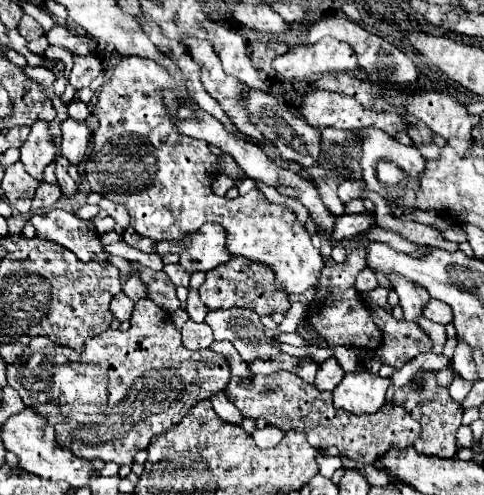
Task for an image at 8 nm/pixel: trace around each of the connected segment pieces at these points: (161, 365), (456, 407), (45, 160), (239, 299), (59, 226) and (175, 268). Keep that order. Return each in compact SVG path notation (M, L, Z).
M139 299L135 303L129 323L131 327L125 333L109 329L89 339L81 355L69 347L55 345L47 337L33 337L19 361L7 365L9 385L21 395L25 405L49 417L57 443L77 457L103 459L117 465L133 465L135 453L147 449L151 437L157 437L165 429L177 425L179 419L183 419L183 415L187 415L187 411L195 403L209 399L219 391L225 391L231 379L227 359L211 347L197 351L187 349L181 341L181 331L175 327L171 315L151 299Z
M427 371L427 389L423 389L423 393L415 393L415 389L411 389L411 383L407 383L399 391L395 391L393 403L405 407L405 411L423 425L423 435L419 435L415 439L415 445L413 445L415 451L419 451L423 455L433 455L439 459L453 459L455 457L455 451L457 451L455 431L461 425L463 409L457 401L453 401L449 397L447 389L437 385L433 371Z
M37 121L31 125L31 133L21 145L21 163L25 165L25 171L33 175L37 181L41 181L43 169L55 159L57 149L47 133L47 123Z
M233 257L229 263L217 266L205 273L205 281L199 287L201 301L209 309L231 309L231 307L245 307L255 309L259 315L273 315L273 313L287 313L291 309L289 293L275 285L275 277L263 279L267 275L259 275L259 271L267 271L267 265L257 261L249 261L245 257Z
M65 209L35 213L31 215L31 225L35 227L37 237L67 247L77 253L81 261L107 261L107 253L95 239L95 227Z
M165 265L163 271L169 275L171 283L175 283L175 285L183 285L183 287L189 285L189 273L187 273L181 265Z

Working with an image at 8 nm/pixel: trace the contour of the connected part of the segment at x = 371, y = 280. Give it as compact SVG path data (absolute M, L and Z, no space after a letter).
M363 269L359 275L357 275L357 283L355 283L355 287L357 287L357 291L371 291L371 289L375 289L379 283L377 283L377 277L375 277L375 273L371 273L371 269Z

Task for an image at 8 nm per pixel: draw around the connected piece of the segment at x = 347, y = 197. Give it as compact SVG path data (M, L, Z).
M345 181L345 183L341 183L339 185L339 191L337 191L337 195L339 195L339 199L343 201L343 203L347 203L347 201L351 201L351 199L357 199L359 195L361 195L361 189L365 187L365 183L363 181Z

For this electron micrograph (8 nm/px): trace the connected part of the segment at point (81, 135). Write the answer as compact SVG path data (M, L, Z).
M71 117L63 121L63 135L61 135L61 145L59 153L67 157L69 165L79 165L85 157L89 143L89 129L85 123L77 123Z

